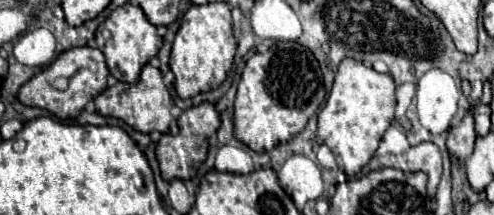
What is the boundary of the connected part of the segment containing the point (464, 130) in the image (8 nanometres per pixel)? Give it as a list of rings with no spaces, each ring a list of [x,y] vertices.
[[[468,110],[462,118],[462,122],[454,128],[450,128],[448,132],[448,150],[452,156],[456,156],[458,160],[466,160],[472,154],[474,148],[474,140],[476,140],[476,130],[474,130],[474,118],[472,118],[472,110]]]

